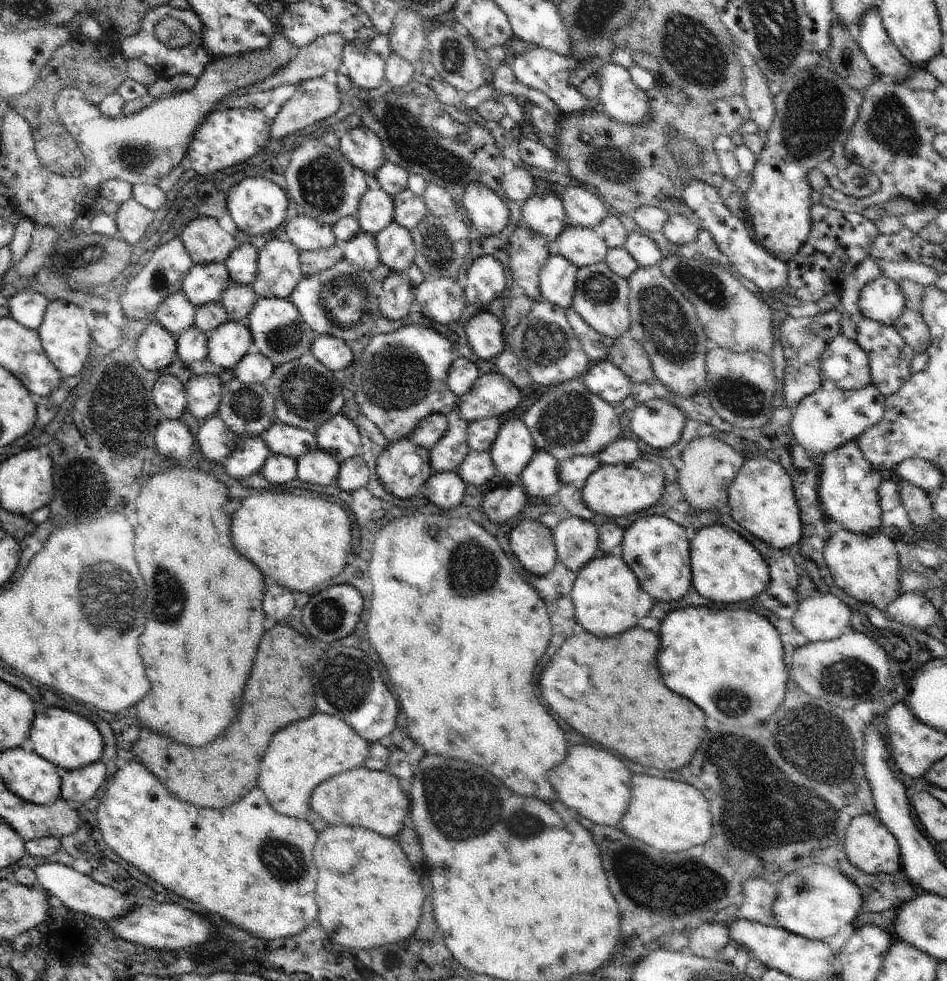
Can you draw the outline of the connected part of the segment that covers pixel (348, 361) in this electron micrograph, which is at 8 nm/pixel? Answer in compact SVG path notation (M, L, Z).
M318 335L310 346L310 352L332 372L348 370L355 360L346 342L335 336Z

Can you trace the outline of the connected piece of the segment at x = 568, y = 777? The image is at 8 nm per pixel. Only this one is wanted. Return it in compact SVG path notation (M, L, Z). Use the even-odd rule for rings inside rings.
M574 746L570 748L566 760L549 770L546 778L554 788L556 797L568 808L574 808L596 824L619 827L620 818L624 816L632 796L631 776L626 764L610 752L592 746Z

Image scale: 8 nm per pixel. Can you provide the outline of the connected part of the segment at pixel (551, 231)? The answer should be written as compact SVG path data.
M534 192L524 203L521 224L538 232L554 245L555 240L567 226L566 212L562 200L554 194L538 194Z

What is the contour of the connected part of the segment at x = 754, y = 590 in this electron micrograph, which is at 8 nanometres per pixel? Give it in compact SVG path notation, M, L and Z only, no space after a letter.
M718 524L702 526L689 540L692 590L712 600L714 604L737 606L764 592L770 584L768 563L762 555L736 531Z

